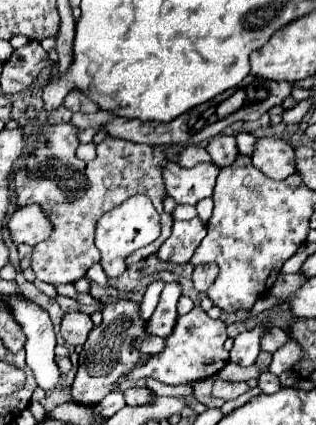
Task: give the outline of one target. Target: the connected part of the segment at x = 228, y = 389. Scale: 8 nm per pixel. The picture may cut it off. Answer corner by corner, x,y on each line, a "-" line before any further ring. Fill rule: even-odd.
219,373
213,375
211,379
213,379
213,397
217,397
217,399
225,399
225,401
229,401
229,399
237,399
241,393
245,393
245,391
249,389
249,385
247,385
245,381
229,383
229,381
221,379

